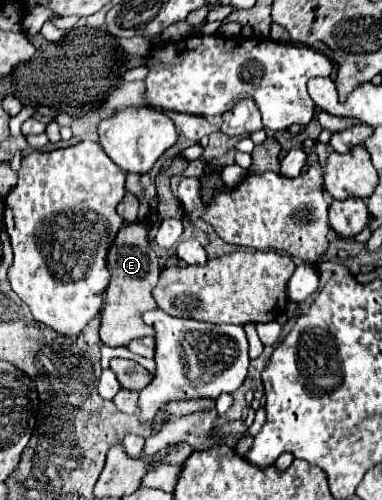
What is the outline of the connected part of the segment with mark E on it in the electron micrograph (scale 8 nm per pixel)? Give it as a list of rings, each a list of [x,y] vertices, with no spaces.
[[[140,223],[124,225],[106,255],[106,267],[110,267],[110,283],[106,287],[106,299],[102,307],[100,341],[108,347],[122,347],[128,345],[128,341],[132,339],[154,335],[154,331],[140,319],[144,311],[156,309],[152,289],[156,287],[160,275],[158,257],[150,247],[146,233],[148,229]]]

